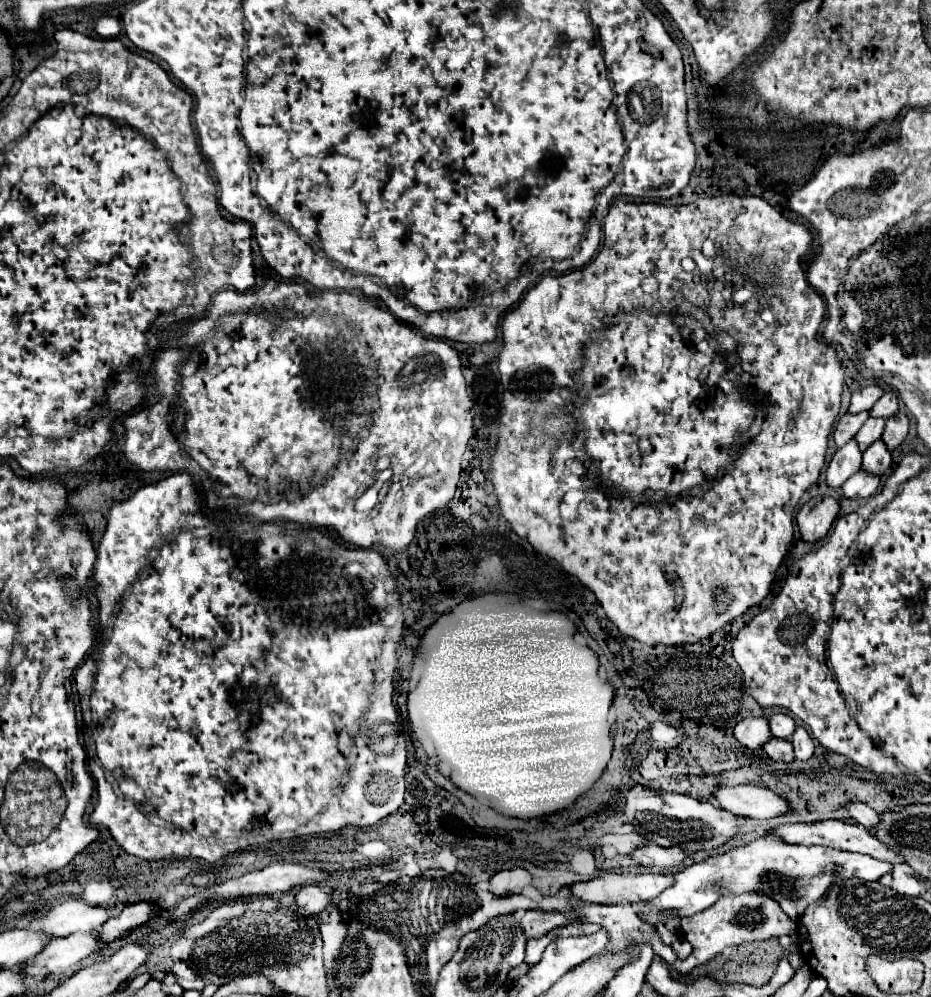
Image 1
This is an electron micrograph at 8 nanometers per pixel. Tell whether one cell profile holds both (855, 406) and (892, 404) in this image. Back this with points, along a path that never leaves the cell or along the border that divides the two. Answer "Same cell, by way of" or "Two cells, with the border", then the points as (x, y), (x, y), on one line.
Two cells, with the border (869, 411), (874, 407), (874, 404), (876, 404), (876, 402), (882, 397), (882, 394), (885, 392), (885, 388)

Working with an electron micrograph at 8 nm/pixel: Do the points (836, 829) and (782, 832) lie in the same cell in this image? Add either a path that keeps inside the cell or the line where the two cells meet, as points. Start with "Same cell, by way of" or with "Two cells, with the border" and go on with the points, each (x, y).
Same cell, by way of (809, 831)

